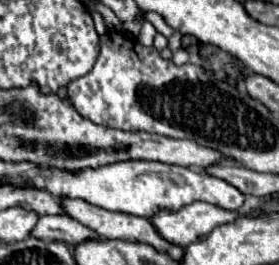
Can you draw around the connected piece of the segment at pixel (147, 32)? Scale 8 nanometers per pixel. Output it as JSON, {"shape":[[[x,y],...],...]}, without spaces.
{"shape":[[[145,21],[143,27],[141,27],[141,33],[139,33],[139,37],[137,37],[139,43],[145,45],[145,47],[151,47],[151,45],[153,45],[154,37],[155,27],[153,27],[149,21]]]}

